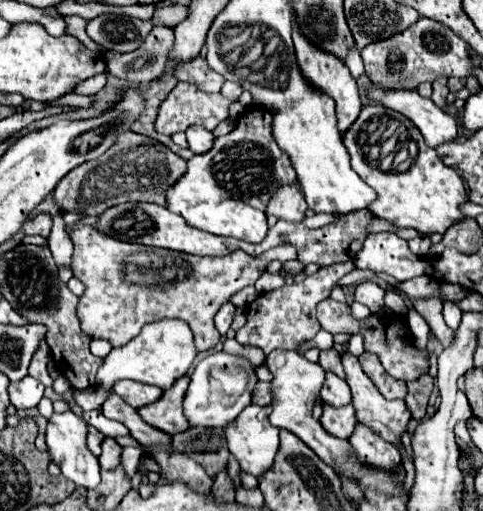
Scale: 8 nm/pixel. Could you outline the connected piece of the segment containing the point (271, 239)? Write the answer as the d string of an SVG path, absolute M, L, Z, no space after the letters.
M361 210L361 212L351 212L351 214L335 214L335 222L323 226L323 228L315 228L309 230L303 224L289 224L279 220L269 234L265 236L263 242L259 244L249 244L245 242L245 252L247 254L263 254L265 250L273 248L273 246L293 246L297 248L297 260L301 260L303 264L319 264L319 266L331 266L331 264L339 264L339 262L347 262L347 260L355 260L357 252L361 250L365 238L369 236L369 224L375 220L375 216L369 210Z

